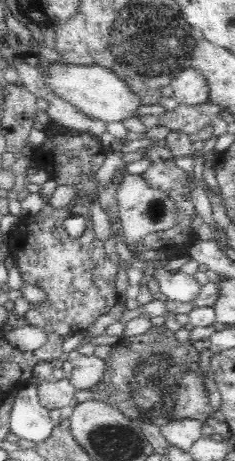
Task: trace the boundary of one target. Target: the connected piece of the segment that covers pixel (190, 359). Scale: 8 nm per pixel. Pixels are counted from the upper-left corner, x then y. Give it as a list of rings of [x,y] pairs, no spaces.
[[[151,326],[144,334],[121,338],[104,360],[103,379],[90,388],[93,400],[110,404],[130,420],[139,418],[159,427],[179,418],[193,418],[202,424],[211,418],[213,406],[203,384],[197,348],[181,344],[164,326]]]

